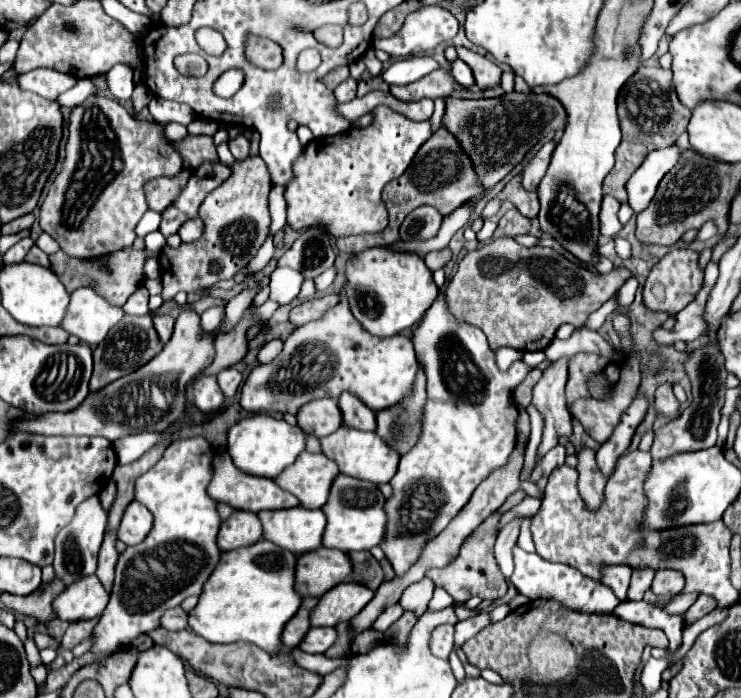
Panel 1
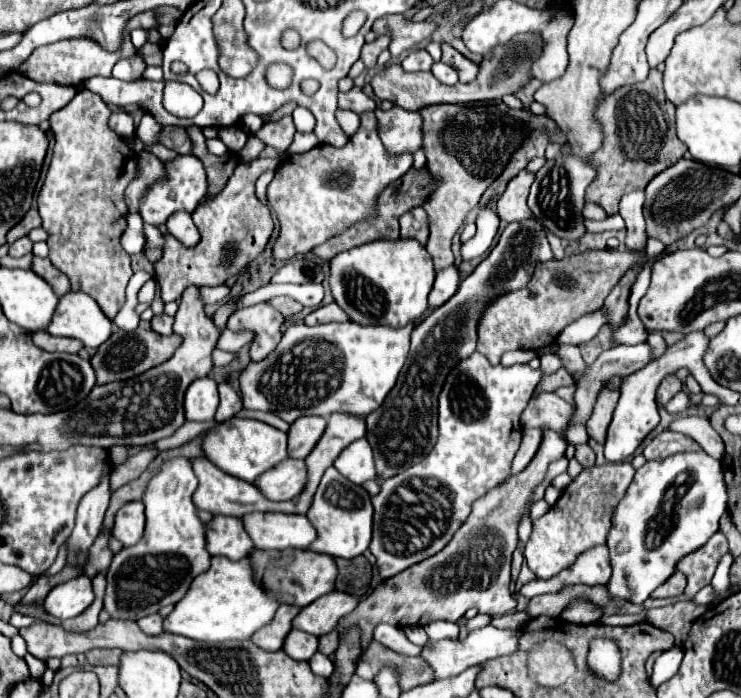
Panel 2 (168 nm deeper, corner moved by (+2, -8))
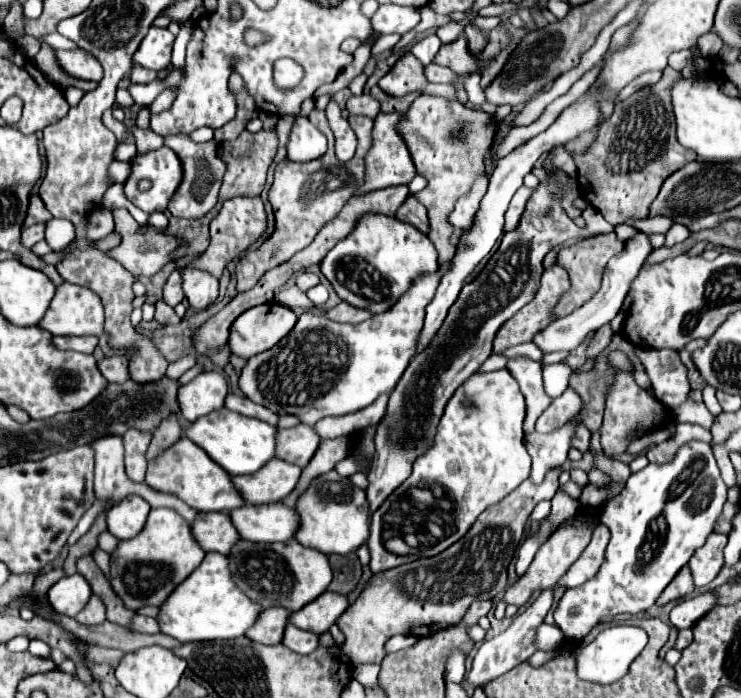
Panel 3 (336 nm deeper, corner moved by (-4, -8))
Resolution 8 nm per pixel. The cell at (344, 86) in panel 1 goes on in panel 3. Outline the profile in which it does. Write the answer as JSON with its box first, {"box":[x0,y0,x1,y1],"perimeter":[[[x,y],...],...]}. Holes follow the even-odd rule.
{"box":[346,94,380,118],"perimeter":[[[362,94],[362,96],[352,96],[352,98],[348,98],[346,110],[348,110],[350,114],[360,114],[360,116],[376,118],[376,114],[380,112],[380,104],[378,104],[378,100],[374,100],[370,94]]]}

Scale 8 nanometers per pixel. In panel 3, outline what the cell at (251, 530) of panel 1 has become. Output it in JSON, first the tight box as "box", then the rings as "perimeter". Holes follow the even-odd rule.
{"box":[192,512,240,556],"perimeter":[[[200,512],[196,518],[198,520],[192,522],[192,534],[196,536],[198,544],[206,552],[220,552],[228,556],[230,548],[234,548],[234,544],[240,540],[230,516],[224,512]]]}

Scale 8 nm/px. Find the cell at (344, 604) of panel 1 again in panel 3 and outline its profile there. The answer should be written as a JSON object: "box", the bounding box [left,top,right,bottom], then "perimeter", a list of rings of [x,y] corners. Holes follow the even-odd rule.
{"box":[290,592,350,634],"perimeter":[[[324,592],[318,596],[318,600],[306,604],[306,608],[292,612],[290,624],[294,624],[300,630],[308,630],[314,634],[324,634],[330,630],[332,624],[346,612],[350,606],[348,598],[334,592]]]}

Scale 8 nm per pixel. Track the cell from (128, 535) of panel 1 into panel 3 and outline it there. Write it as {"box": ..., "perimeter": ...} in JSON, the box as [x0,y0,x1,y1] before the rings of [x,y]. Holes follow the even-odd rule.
{"box":[108,496,150,540],"perimeter":[[[126,496],[108,510],[108,530],[118,540],[130,540],[142,532],[150,504],[142,496]]]}

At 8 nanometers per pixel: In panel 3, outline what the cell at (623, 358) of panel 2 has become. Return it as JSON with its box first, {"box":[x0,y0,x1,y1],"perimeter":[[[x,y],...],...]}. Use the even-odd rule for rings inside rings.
{"box":[526,412,582,482],"perimeter":[[[580,412],[568,420],[562,428],[550,432],[550,434],[530,434],[526,436],[526,448],[532,456],[532,472],[530,478],[534,482],[542,482],[542,476],[550,470],[560,466],[566,458],[568,458],[568,450],[572,448],[572,440],[574,440],[574,432],[578,430],[578,426],[582,424],[582,416]]]}

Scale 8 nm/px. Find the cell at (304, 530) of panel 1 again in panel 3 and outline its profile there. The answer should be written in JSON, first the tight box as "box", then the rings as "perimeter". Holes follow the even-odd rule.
{"box":[230,502,300,542],"perimeter":[[[278,502],[242,506],[236,512],[230,512],[230,518],[242,540],[250,542],[286,542],[296,538],[300,528],[298,512]]]}

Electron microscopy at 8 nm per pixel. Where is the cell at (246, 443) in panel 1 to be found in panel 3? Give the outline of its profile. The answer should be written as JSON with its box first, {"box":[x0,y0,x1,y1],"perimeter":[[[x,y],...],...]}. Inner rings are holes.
{"box":[188,408,276,476],"perimeter":[[[220,408],[208,416],[202,416],[188,428],[188,438],[198,444],[216,464],[220,464],[228,474],[242,476],[258,472],[268,460],[276,456],[276,428],[258,420],[248,418],[238,412]]]}

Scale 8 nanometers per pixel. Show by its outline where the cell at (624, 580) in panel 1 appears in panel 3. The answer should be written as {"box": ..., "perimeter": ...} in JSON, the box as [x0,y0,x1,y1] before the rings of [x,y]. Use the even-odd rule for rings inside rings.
{"box":[557,524,610,590],"perimeter":[[[598,524],[592,532],[592,540],[586,546],[586,550],[568,568],[568,572],[558,580],[557,585],[564,590],[568,590],[568,588],[576,588],[576,586],[582,586],[584,582],[592,580],[598,574],[598,568],[602,566],[608,542],[610,542],[608,528],[604,524]]]}

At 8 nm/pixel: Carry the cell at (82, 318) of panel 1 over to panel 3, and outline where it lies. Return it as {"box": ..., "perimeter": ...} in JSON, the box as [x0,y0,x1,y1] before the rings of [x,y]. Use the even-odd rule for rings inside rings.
{"box":[40,282,104,338],"perimeter":[[[64,282],[62,286],[56,288],[56,294],[40,326],[46,328],[52,336],[96,336],[100,338],[104,334],[104,308],[102,308],[100,296],[82,286]]]}

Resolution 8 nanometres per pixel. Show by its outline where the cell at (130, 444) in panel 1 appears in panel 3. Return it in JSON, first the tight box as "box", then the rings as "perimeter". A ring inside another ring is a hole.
{"box":[226,394,278,426],"perimeter":[[[228,394],[226,396],[226,408],[232,410],[232,412],[238,412],[242,416],[252,416],[252,418],[258,418],[258,420],[264,420],[272,426],[276,426],[278,422],[278,416],[274,412],[270,412],[268,408],[260,406],[260,404],[254,404],[252,400],[248,400],[246,396],[236,396],[236,394]]]}

